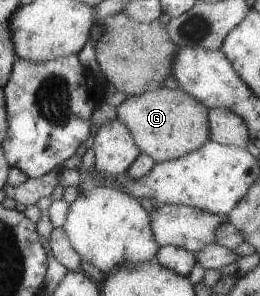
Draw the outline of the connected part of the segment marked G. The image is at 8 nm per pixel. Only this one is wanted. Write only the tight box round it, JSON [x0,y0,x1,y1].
[117,86,210,163]

